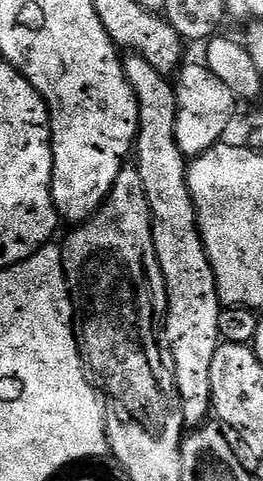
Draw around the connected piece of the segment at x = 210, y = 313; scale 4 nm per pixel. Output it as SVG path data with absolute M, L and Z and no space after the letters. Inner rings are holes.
M127 55L123 57L123 70L127 76L127 82L133 87L133 91L139 100L139 136L135 138L133 146L133 157L137 162L137 168L141 175L141 183L145 186L145 195L149 199L149 207L151 208L151 226L153 227L153 247L157 251L157 259L159 266L163 272L163 278L167 284L167 320L165 322L165 340L171 349L171 358L175 364L175 378L177 379L177 387L179 388L179 398L181 399L181 411L183 412L183 424L187 427L198 427L212 416L211 392L213 391L213 355L217 351L217 347L221 344L219 340L219 328L217 327L217 319L221 302L219 300L219 292L217 291L217 283L215 282L215 272L211 266L211 260L207 258L207 248L203 246L203 236L199 234L199 222L197 220L197 210L195 208L195 200L191 198L191 192L187 186L187 167L188 158L184 157L181 147L177 143L177 115L179 114L179 99L177 89L174 84L166 76L160 74L152 64L147 63L145 59L136 55Z

